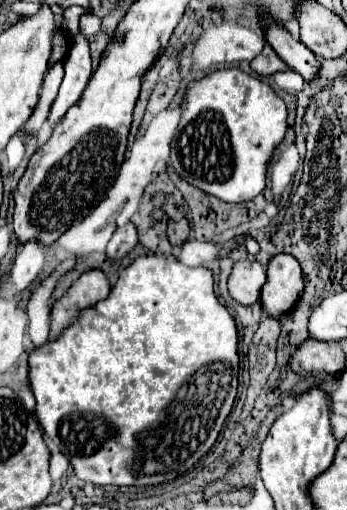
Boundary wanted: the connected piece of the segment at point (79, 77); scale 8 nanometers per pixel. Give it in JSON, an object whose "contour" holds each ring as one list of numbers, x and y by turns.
{"contour":[[78,32,78,36,70,38,70,52,64,58,64,68,66,68,66,74,64,74,60,92,50,110,52,124,56,124,64,116,64,112,80,98,80,94,86,88,88,78,92,74,88,38,82,32]]}

